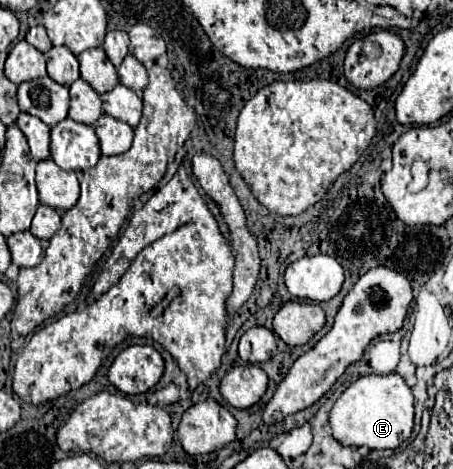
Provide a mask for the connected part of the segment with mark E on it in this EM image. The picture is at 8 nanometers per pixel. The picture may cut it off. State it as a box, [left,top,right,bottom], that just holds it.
[329,375,413,449]

